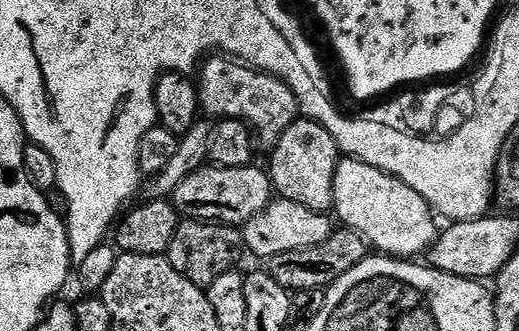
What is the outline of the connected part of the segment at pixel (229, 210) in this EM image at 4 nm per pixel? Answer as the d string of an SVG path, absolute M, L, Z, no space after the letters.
M205 164L201 170L190 172L190 176L174 188L170 201L185 219L198 218L201 222L223 222L226 226L243 227L274 200L272 179L267 169L260 167L259 170L258 166L222 168Z

